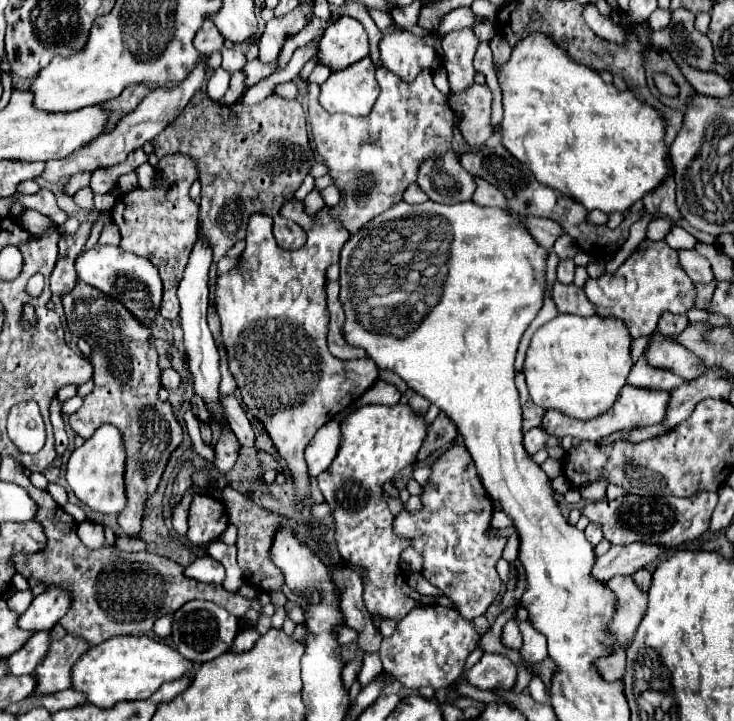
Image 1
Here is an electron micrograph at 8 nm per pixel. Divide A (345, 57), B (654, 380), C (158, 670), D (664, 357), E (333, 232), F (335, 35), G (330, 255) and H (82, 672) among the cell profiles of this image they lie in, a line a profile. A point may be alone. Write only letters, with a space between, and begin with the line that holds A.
A F
B
C H
D
E G

